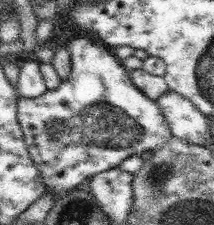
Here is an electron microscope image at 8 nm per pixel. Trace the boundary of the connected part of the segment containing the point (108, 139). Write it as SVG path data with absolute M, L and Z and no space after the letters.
M75 33L69 34L69 43L65 47L72 60L69 78L62 81L56 90L47 90L38 98L20 96L17 101L17 118L29 154L43 176L45 186L55 193L83 187L95 174L119 167L133 154L159 149L173 137L159 104L135 87L127 68L111 53L108 45L97 42L91 34Z

